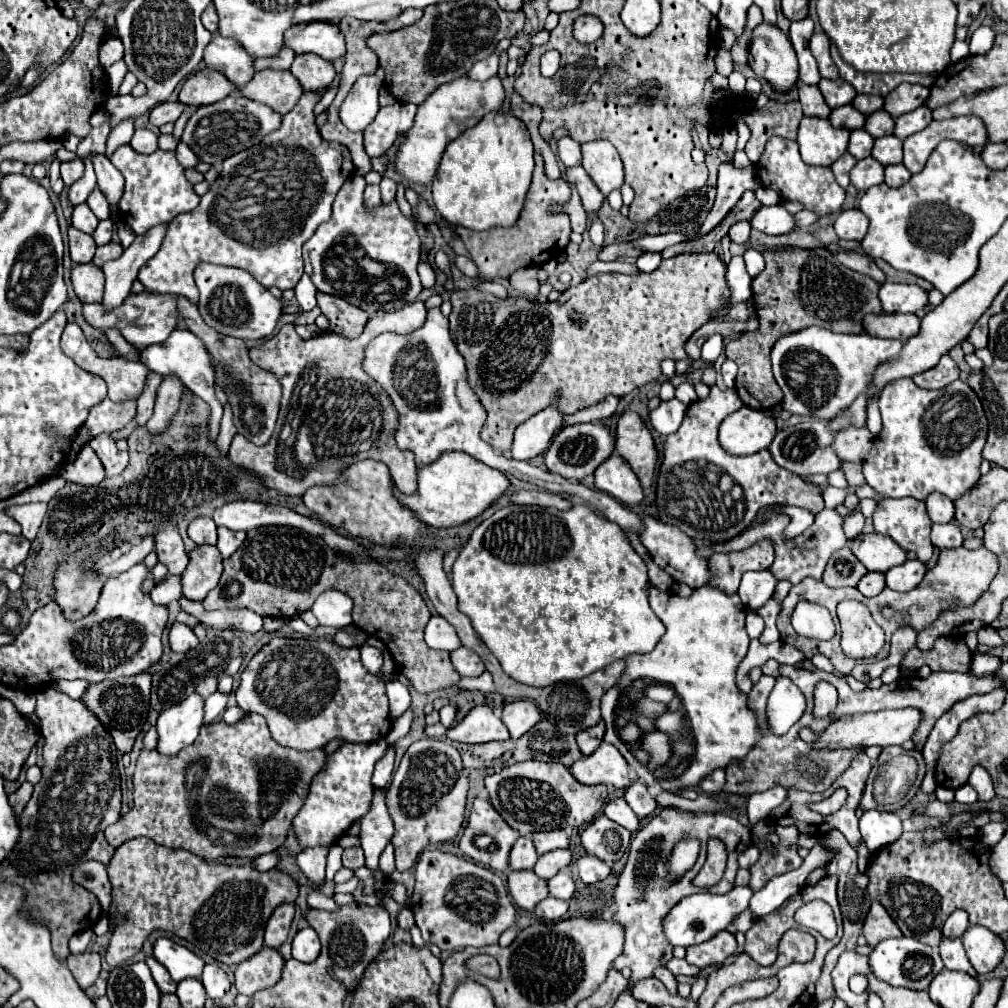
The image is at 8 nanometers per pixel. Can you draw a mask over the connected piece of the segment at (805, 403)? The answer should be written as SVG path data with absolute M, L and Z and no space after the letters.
M808 326L800 332L788 332L772 348L772 372L784 392L782 408L790 414L832 420L852 404L872 382L878 366L902 350L900 340L882 340L860 334L836 334L820 326Z

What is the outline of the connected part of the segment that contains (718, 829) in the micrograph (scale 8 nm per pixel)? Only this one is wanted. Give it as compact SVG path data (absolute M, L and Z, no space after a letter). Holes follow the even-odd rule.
M664 808L642 830L636 832L636 836L632 838L632 844L630 844L630 854L628 854L626 866L624 866L624 870L618 878L618 884L614 888L614 894L612 894L612 902L616 906L614 920L622 924L624 938L626 938L622 954L614 960L614 968L616 970L630 968L632 984L636 984L644 978L652 978L654 970L664 966L672 958L672 946L668 944L668 940L664 940L664 934L662 934L662 918L664 918L664 912L668 912L668 908L672 908L672 904L676 904L680 898L684 898L692 892L698 892L698 888L692 886L692 878L695 878L706 860L706 840L710 836L720 838L728 848L728 866L726 866L724 878L716 886L708 888L708 892L712 892L712 894L726 894L732 890L736 872L738 872L738 844L742 846L742 842L746 840L748 834L750 834L750 828L742 826L736 818L732 818L728 814L694 814L694 812L686 812L686 810L678 810L678 808ZM686 838L694 838L700 842L700 856L698 856L696 864L682 878L668 882L668 878L666 878L668 876L668 858L672 856L674 846Z

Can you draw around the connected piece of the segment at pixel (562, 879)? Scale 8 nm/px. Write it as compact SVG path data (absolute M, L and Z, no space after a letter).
M560 870L554 878L548 880L548 890L550 896L560 898L560 900L570 900L574 894L574 880L568 870Z

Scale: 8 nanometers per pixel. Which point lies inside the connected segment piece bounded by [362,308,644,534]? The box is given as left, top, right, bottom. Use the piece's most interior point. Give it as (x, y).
(424, 374)

